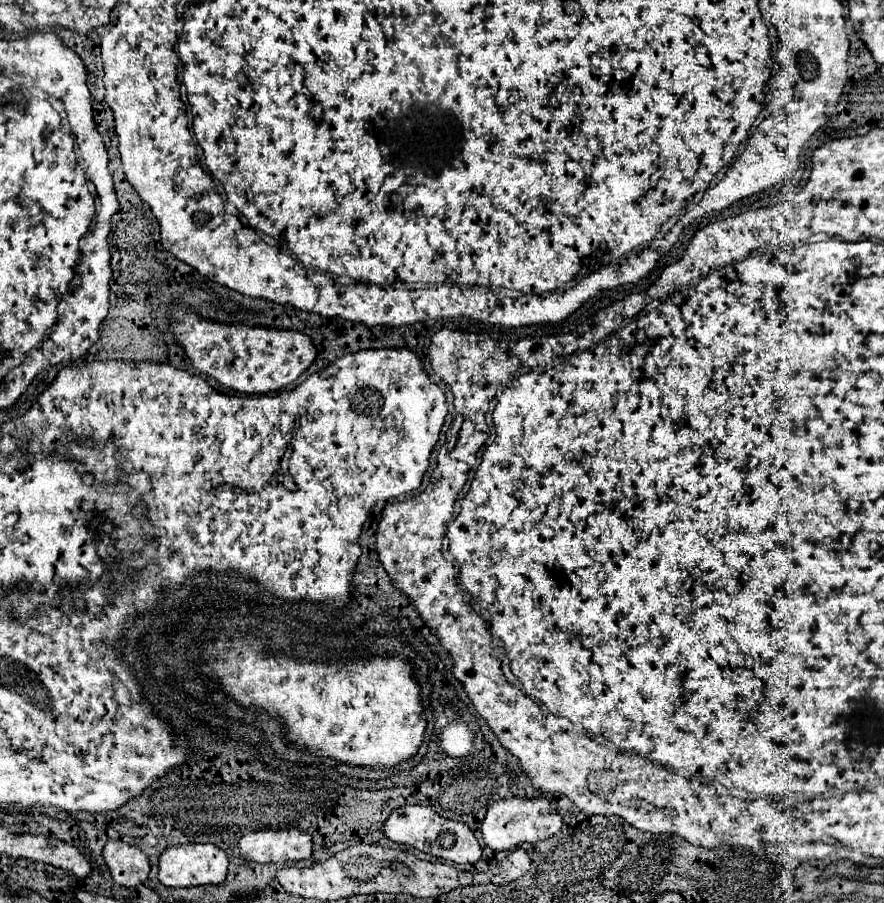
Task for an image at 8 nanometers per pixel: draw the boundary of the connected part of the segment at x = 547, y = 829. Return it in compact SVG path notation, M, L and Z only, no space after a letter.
M506 798L506 800L500 800L488 808L486 818L480 826L484 842L496 852L512 850L524 842L540 842L540 840L552 838L560 828L562 828L562 816L558 814L554 802L550 802L546 798L532 798L532 800Z

